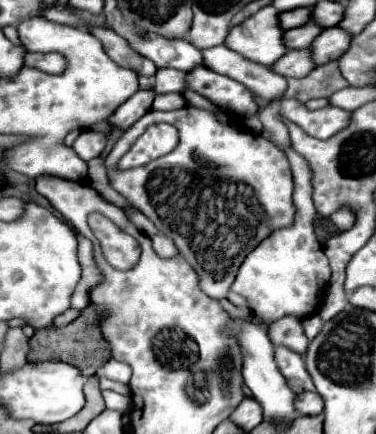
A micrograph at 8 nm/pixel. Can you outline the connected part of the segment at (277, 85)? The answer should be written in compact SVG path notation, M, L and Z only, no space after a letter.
M213 46L203 52L203 58L207 60L207 66L223 76L229 76L241 84L245 84L251 92L265 98L267 102L273 102L283 96L287 82L283 76L273 72L273 68L255 64L247 58L243 58L237 52L231 52L227 46Z

